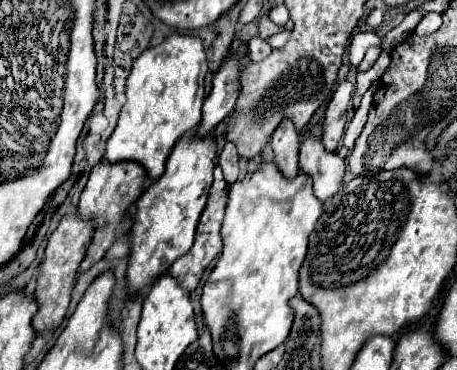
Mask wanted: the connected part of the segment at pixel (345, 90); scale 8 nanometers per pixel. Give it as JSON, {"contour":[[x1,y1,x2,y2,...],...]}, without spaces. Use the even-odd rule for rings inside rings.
{"contour":[[349,80,337,84,333,100,325,112,323,134,321,134,321,144,323,148,327,148,327,152,335,152,339,148,345,130,345,114,351,102,351,94,353,94,353,84]]}

